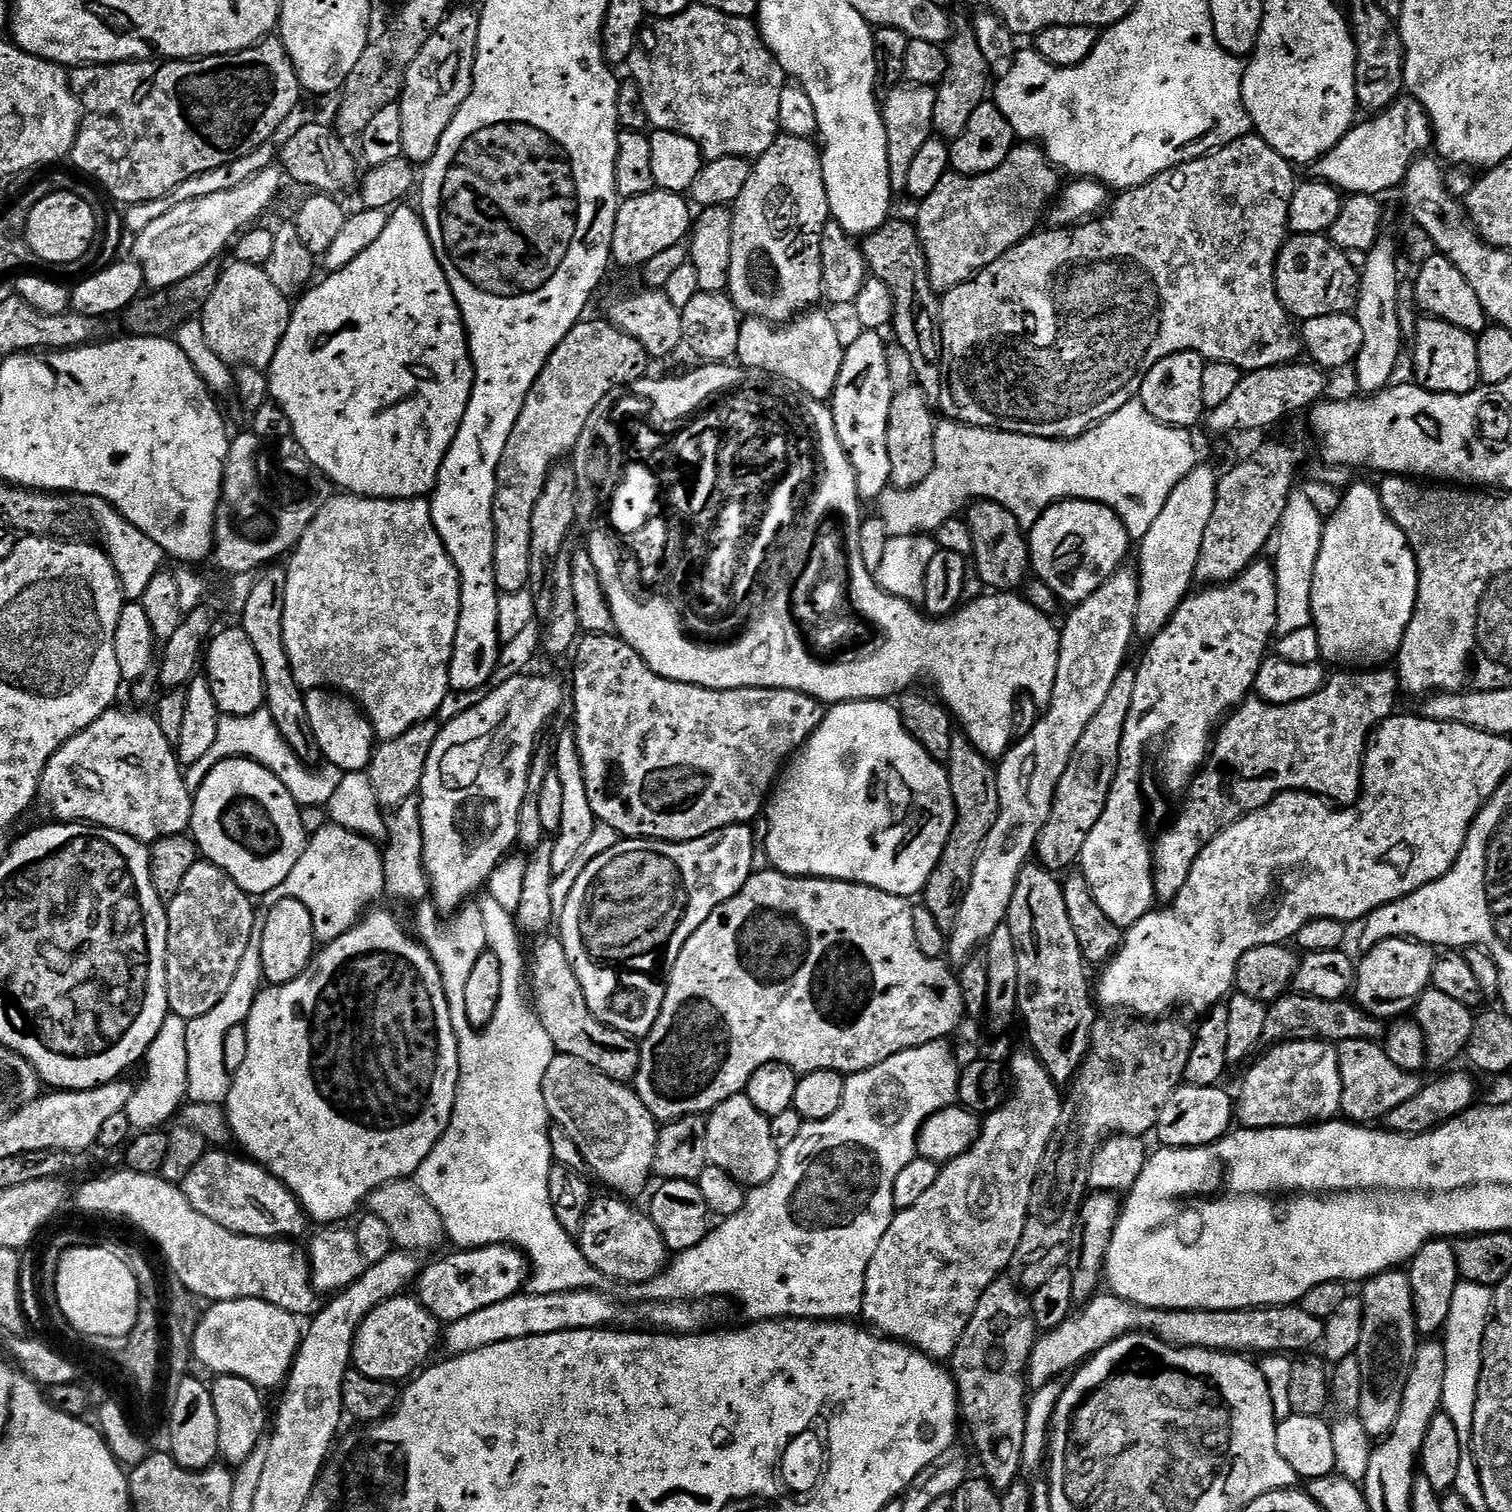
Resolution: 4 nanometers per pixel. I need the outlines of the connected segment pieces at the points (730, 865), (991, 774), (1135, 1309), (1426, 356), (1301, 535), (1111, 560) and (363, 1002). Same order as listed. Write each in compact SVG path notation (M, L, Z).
M731 824L722 830L714 830L714 834L706 834L697 840L687 840L681 844L674 844L671 840L641 840L639 838L624 838L614 845L612 849L599 854L589 864L583 865L580 877L574 884L573 892L569 896L570 915L566 926L558 928L559 935L564 941L564 949L576 967L576 973L580 979L582 990L586 994L586 1002L590 1010L599 1018L603 1024L608 1024L614 1030L625 1032L627 1036L643 1038L648 1035L658 1018L662 1014L662 1006L666 1002L666 990L668 979L672 973L673 966L678 962L678 954L684 949L684 943L714 914L718 905L725 904L734 894L742 890L742 886L753 874L756 860L756 836L751 832L748 824Z
M973 754L968 760L968 768L952 768L952 793L956 798L956 829L940 859L934 874L928 879L928 887L922 893L923 903L936 916L937 921L951 921L960 909L960 902L972 881L975 866L980 859L994 822L1000 817L1000 799L998 798L997 769L987 756Z
M1097 1294L1087 1301L1082 1312L1077 1311L1069 1316L1062 1326L1049 1328L1037 1339L1032 1351L1032 1358L1028 1363L1030 1371L1030 1384L1033 1389L1044 1388L1048 1380L1060 1376L1063 1372L1071 1373L1079 1369L1080 1365L1089 1358L1102 1351L1110 1342L1134 1332L1155 1334L1168 1344L1174 1344L1178 1348L1205 1348L1211 1352L1230 1352L1233 1354L1252 1354L1248 1352L1260 1352L1259 1354L1304 1354L1321 1343L1324 1339L1325 1321L1320 1320L1314 1314L1310 1314L1302 1306L1296 1304L1276 1304L1273 1308L1243 1308L1242 1310L1202 1310L1191 1308L1190 1310L1178 1310L1177 1308L1147 1308L1142 1304L1113 1296L1111 1294Z
M1424 318L1416 328L1416 376L1415 383L1431 392L1466 394L1481 387L1479 346L1471 332L1439 318Z
M1294 490L1284 511L1283 522L1278 530L1275 544L1276 589L1278 590L1277 633L1284 635L1309 627L1312 615L1313 578L1316 573L1318 554L1324 541L1325 519L1311 498L1301 490Z
M1060 500L1057 504L1043 509L1036 525L1030 528L1030 551L1032 566L1039 579L1049 584L1054 594L1060 597L1065 605L1081 604L1086 598L1093 596L1101 584L1121 571L1124 555L1128 552L1130 537L1124 519L1112 508L1099 504L1097 500Z
M377 910L369 911L356 927L351 928L346 934L342 934L342 938L338 938L334 942L323 945L323 947L317 951L316 955L312 957L312 963L308 965L308 969L306 969L301 976L285 984L265 987L263 991L261 991L246 1021L248 1053L242 1062L242 1066L235 1069L232 1088L229 1091L226 1101L226 1115L231 1135L235 1140L237 1138L241 1146L245 1148L243 1151L247 1153L251 1159L255 1160L256 1163L263 1166L263 1168L267 1168L273 1176L283 1181L283 1183L295 1193L296 1197L299 1198L300 1203L304 1205L304 1210L308 1213L309 1217L311 1217L313 1221L321 1220L321 1225L324 1226L336 1226L341 1222L347 1221L344 1220L347 1216L354 1215L353 1217L355 1217L357 1213L361 1211L361 1209L359 1210L360 1204L362 1208L362 1205L377 1188L382 1187L384 1184L388 1184L391 1180L406 1180L415 1177L416 1171L422 1166L422 1162L426 1162L426 1158L431 1154L436 1143L443 1138L445 1130L450 1126L452 1111L456 1105L456 1095L460 1089L458 1038L455 1034L455 1026L452 1025L451 1006L448 1005L448 995L444 991L444 978L440 973L439 966L436 964L429 949L426 948L415 935L410 934L410 936L408 936L407 930L404 929L390 913L376 911Z

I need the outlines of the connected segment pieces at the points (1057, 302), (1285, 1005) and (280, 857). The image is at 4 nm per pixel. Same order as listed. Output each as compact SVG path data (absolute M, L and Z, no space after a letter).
M1259 134L1243 136L1234 141L1233 144L1228 144L1224 148L1217 148L1215 152L1210 152L1207 156L1199 156L1196 160L1166 170L1142 186L1121 191L1119 193L1120 201L1117 204L1115 201L1111 205L1110 213L1112 212L1112 216L1104 214L1099 218L1093 218L1075 226L1052 226L1049 232L1037 231L1025 238L1020 244L1015 244L1005 256L998 258L990 266L986 266L982 271L977 272L965 284L947 289L943 293L944 301L938 304L938 319L942 325L942 352L945 357L948 355L948 384L952 387L952 400L956 403L957 414L960 415L957 417L963 423L972 425L973 428L995 428L997 432L1017 432L1023 436L1041 436L1047 440L1074 440L1084 432L1096 427L1101 420L1104 420L1110 414L1122 410L1122 406L1133 403L1139 397L1142 386L1146 382L1146 374L1150 374L1150 370L1154 370L1154 366L1158 366L1158 362L1162 362L1162 358L1166 358L1175 352L1199 352L1205 361L1233 364L1238 366L1241 373L1244 374L1257 372L1263 368L1273 368L1279 364L1293 363L1299 357L1296 355L1299 354L1300 348L1302 349L1302 344L1299 339L1296 339L1297 341L1284 340L1284 331L1288 328L1290 316L1284 307L1284 303L1280 300L1279 294L1276 293L1276 259L1280 257L1280 249L1283 248L1285 240L1290 235L1288 215L1291 213L1292 199L1298 185L1295 171L1297 172L1297 169L1293 167L1288 159L1282 154L1278 154L1278 150L1270 147Z
M1287 994L1268 1004L1268 1021L1264 1040L1269 1045L1286 1040L1326 1040L1337 1046L1347 1040L1383 1041L1386 1024L1379 1016L1372 1016L1351 999L1327 1000L1307 994Z
M247 758L222 760L195 789L190 832L207 863L219 866L243 892L259 898L274 890L274 886L282 886L298 858L302 858L310 832L304 829L300 812L301 805L292 797L291 790L270 769Z

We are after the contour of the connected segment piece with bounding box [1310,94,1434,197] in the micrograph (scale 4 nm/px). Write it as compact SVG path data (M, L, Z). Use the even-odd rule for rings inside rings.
M1411 94L1401 96L1390 108L1364 119L1353 124L1338 146L1315 161L1310 171L1317 181L1333 184L1345 193L1379 197L1380 192L1399 189L1414 161L1433 147L1434 125L1424 103Z

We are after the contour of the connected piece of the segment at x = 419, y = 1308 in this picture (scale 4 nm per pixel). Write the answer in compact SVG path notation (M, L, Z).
M401 1294L382 1302L364 1319L356 1332L356 1344L352 1347L355 1371L370 1379L401 1382L419 1373L433 1359L432 1351L442 1340L441 1321L437 1320L428 1305L415 1295L408 1295Z

